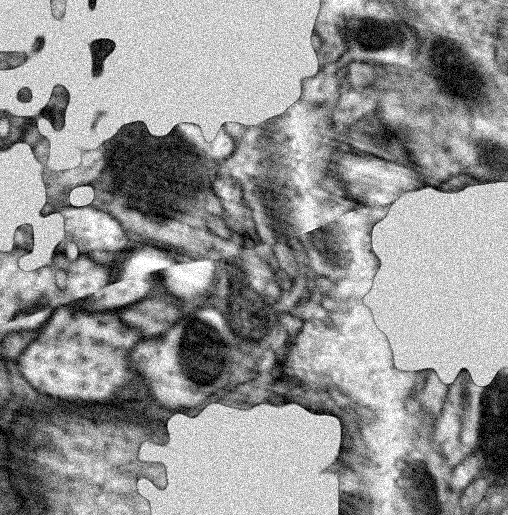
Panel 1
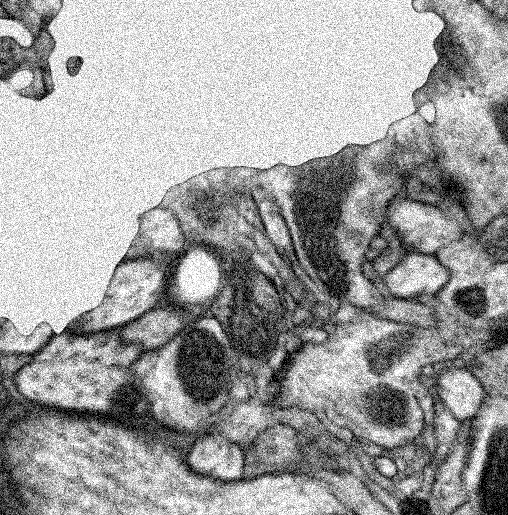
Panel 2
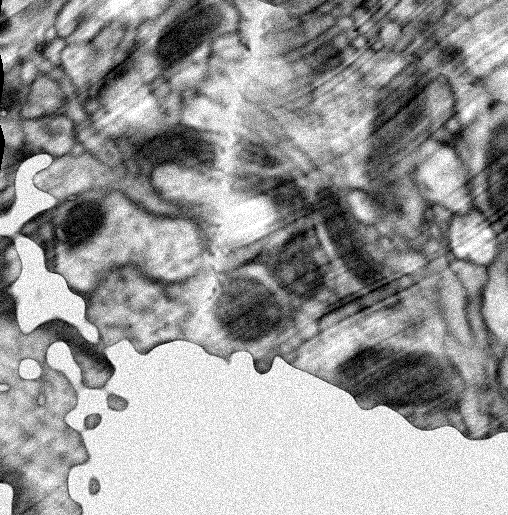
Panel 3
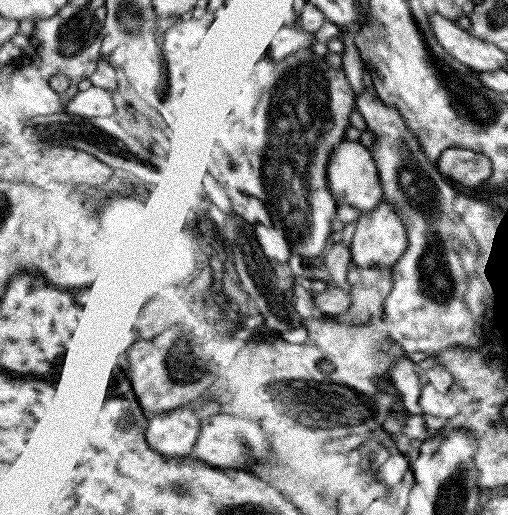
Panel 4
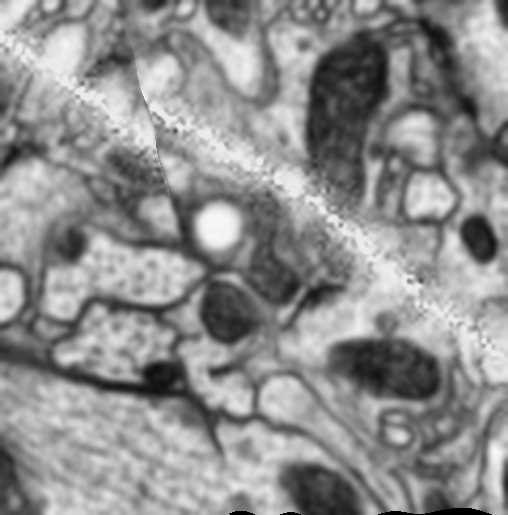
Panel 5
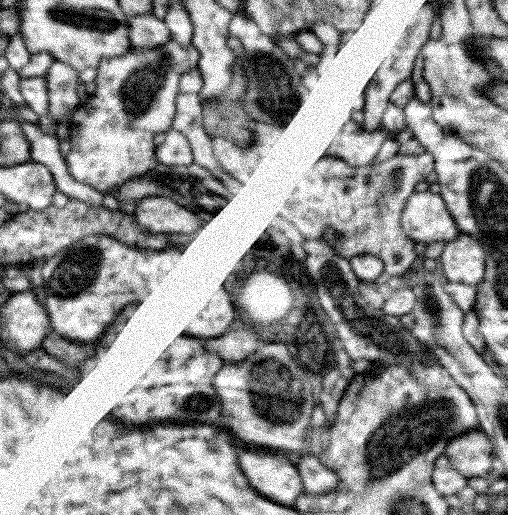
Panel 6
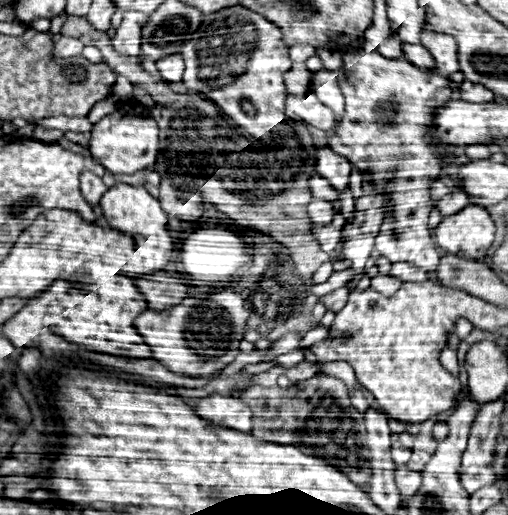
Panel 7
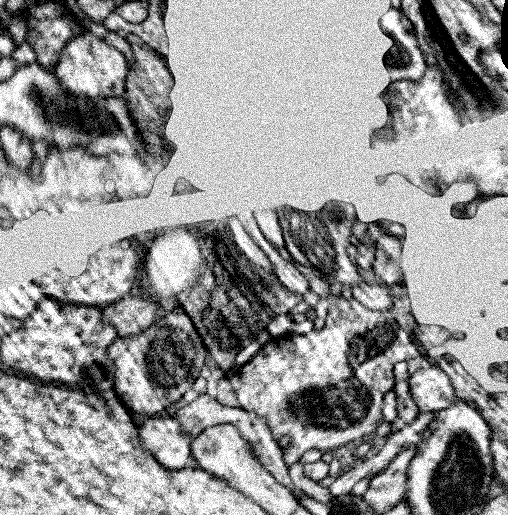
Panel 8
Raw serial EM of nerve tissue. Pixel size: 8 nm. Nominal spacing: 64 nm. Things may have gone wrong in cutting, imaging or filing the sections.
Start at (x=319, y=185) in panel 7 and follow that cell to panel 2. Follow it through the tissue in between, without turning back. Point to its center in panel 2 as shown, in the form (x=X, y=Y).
(x=247, y=210)

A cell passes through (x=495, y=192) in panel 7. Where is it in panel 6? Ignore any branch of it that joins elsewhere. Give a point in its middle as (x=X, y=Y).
(x=425, y=217)

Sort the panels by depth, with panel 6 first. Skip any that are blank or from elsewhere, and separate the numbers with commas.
6, 3, 4, 5, 8, 2, 1, 7

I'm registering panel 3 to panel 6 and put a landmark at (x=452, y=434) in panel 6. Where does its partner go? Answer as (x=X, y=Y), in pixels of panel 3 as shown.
(x=424, y=398)

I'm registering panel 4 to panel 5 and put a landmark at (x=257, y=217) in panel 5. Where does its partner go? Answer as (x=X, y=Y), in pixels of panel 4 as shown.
(x=208, y=252)

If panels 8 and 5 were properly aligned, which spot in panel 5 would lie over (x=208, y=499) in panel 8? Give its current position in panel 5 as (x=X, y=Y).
(x=275, y=445)

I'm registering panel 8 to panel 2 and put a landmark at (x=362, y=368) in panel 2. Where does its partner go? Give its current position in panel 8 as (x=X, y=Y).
(x=339, y=361)

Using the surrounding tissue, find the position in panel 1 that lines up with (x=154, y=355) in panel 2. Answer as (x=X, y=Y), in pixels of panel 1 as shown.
(x=158, y=340)

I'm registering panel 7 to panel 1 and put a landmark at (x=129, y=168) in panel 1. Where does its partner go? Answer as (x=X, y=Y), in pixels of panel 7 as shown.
(x=181, y=158)

